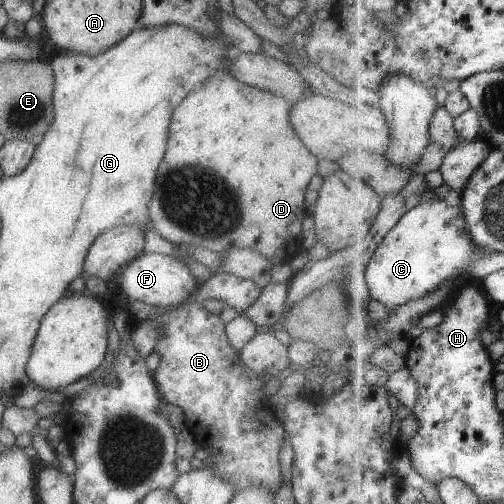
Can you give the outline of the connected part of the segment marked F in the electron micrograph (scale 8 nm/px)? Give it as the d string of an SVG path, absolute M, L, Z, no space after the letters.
M142 253L125 264L118 275L120 292L123 292L130 302L137 300L151 306L176 307L198 289L197 282L193 278L193 266L173 255Z

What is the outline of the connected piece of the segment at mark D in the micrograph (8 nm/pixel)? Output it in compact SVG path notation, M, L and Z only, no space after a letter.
M216 73L210 79L204 80L197 85L197 90L190 92L172 110L171 122L169 123L169 140L167 140L167 152L159 163L155 175L153 194L148 202L148 215L157 231L157 234L173 245L193 244L202 246L213 252L225 252L229 247L252 248L262 254L274 265L287 263L292 256L299 253L305 246L302 236L302 220L307 215L303 209L303 195L309 179L316 174L317 159L309 152L303 143L297 138L288 121L288 110L293 102L282 96L247 86L229 73Z

